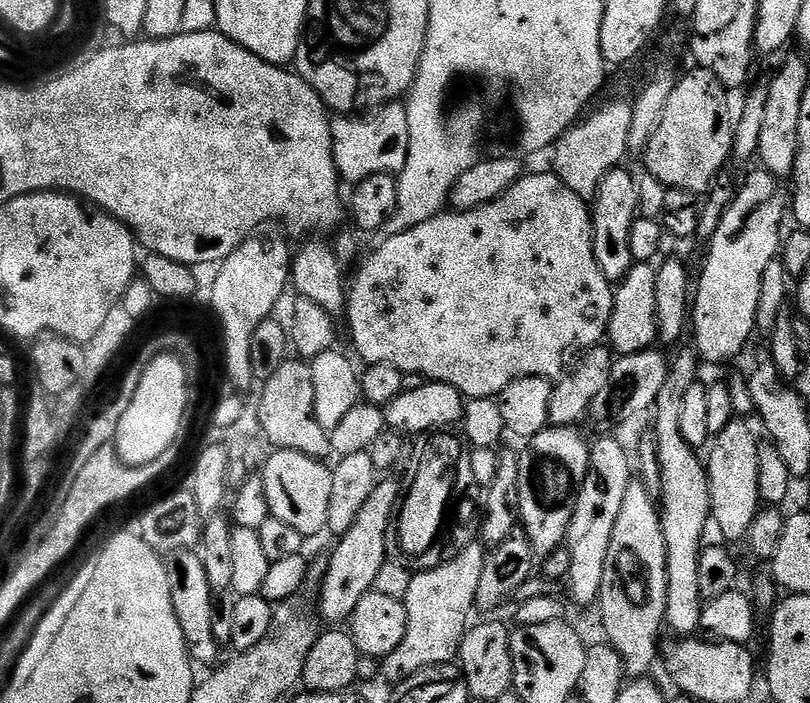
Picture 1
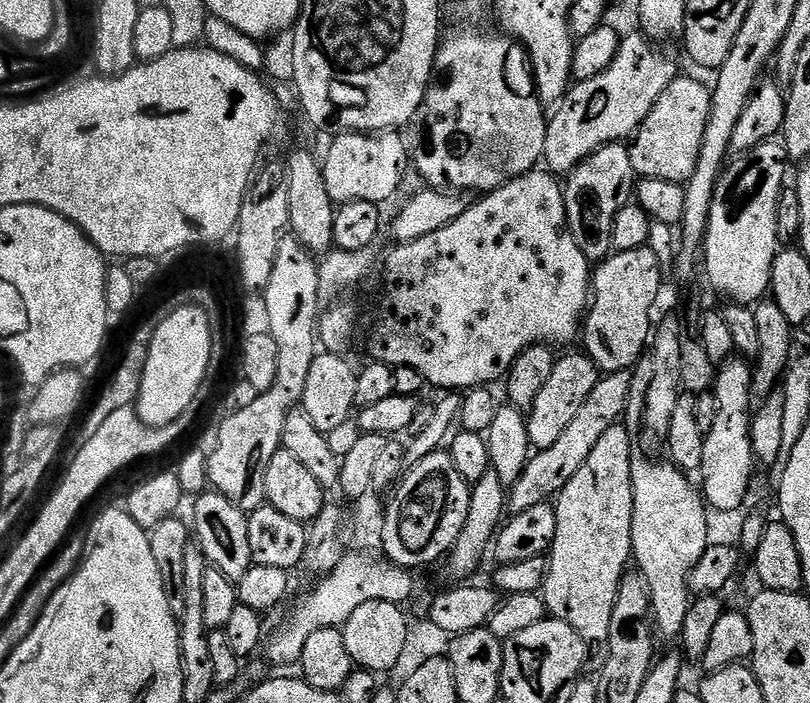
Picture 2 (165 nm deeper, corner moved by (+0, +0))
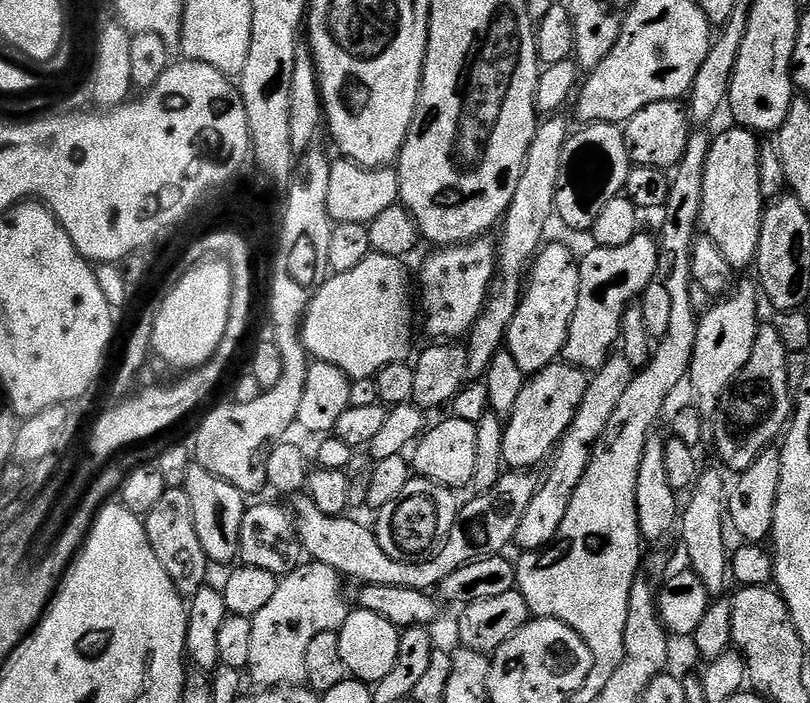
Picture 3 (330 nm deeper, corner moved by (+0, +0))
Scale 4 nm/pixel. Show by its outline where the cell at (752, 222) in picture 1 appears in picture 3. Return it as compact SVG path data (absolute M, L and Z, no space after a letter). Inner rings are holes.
M731 126L712 136L702 178L700 222L734 270L753 267L766 201L760 185L760 145L757 133Z

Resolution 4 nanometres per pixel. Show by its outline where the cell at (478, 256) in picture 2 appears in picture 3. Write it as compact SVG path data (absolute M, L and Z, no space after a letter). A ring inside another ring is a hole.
M488 238L470 240L467 244L450 244L435 249L433 256L424 260L420 268L418 304L424 307L424 324L432 338L464 338L472 331L474 322L480 317L484 303L488 300L488 287L496 276L496 244Z

